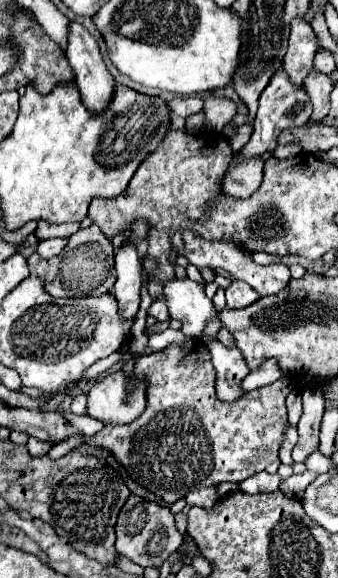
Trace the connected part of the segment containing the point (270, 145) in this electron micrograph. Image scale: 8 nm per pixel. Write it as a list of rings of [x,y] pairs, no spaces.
[[[278,70],[270,84],[264,88],[262,96],[260,96],[260,106],[258,106],[258,114],[256,114],[256,120],[254,120],[254,134],[250,138],[250,142],[234,152],[234,156],[242,156],[242,158],[248,158],[248,154],[262,154],[262,152],[272,152],[276,148],[276,138],[278,134],[288,128],[288,126],[302,126],[308,122],[312,114],[312,104],[310,104],[310,98],[304,94],[304,88],[300,86],[294,86],[288,78],[288,74],[284,70]]]

